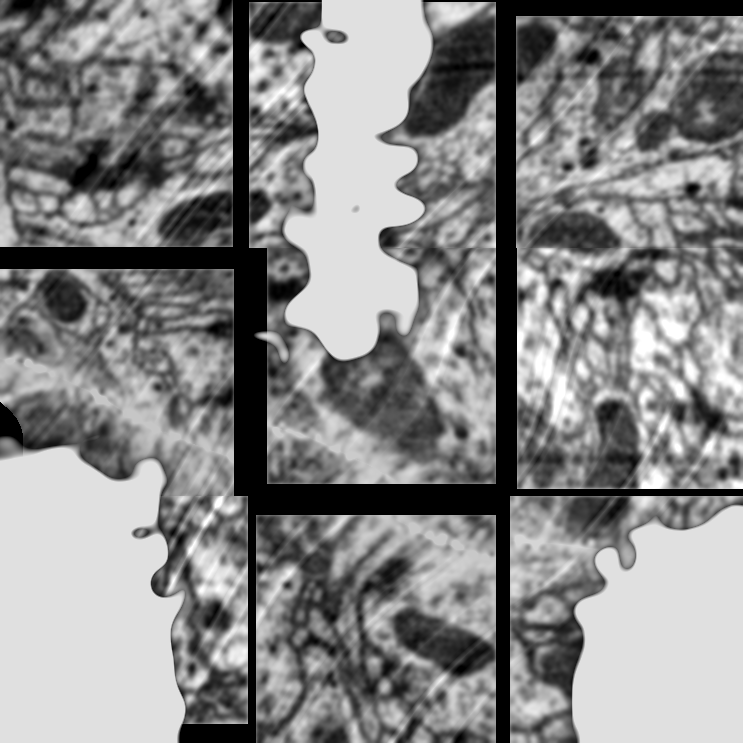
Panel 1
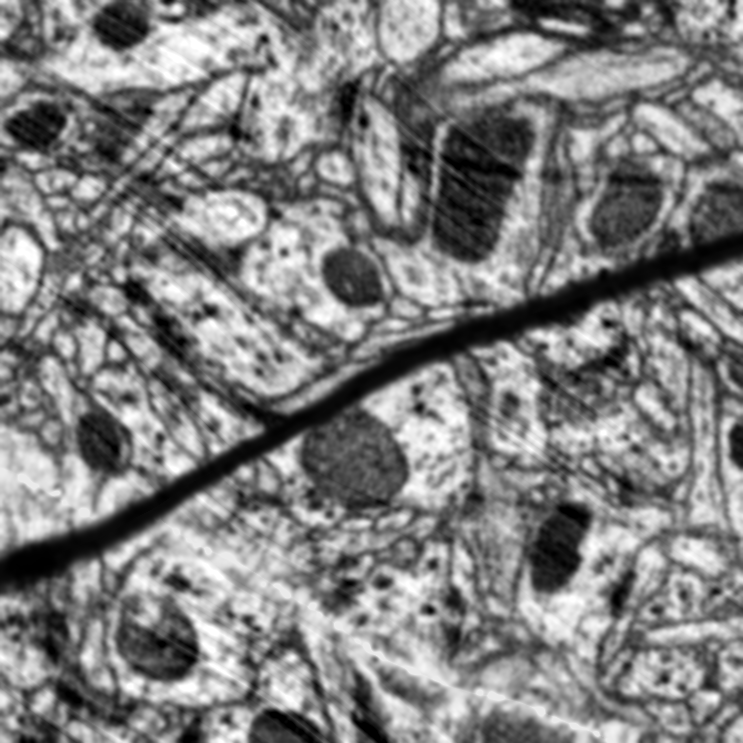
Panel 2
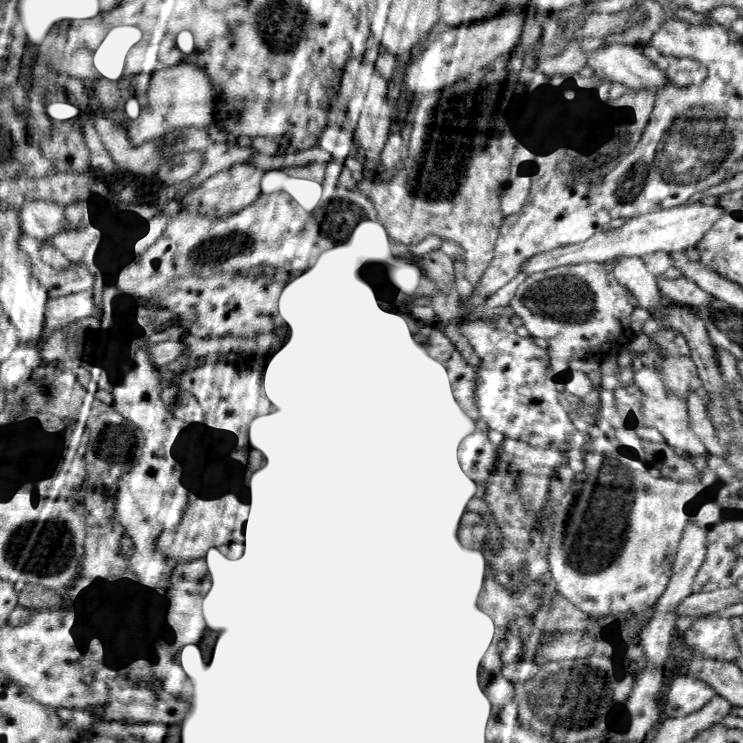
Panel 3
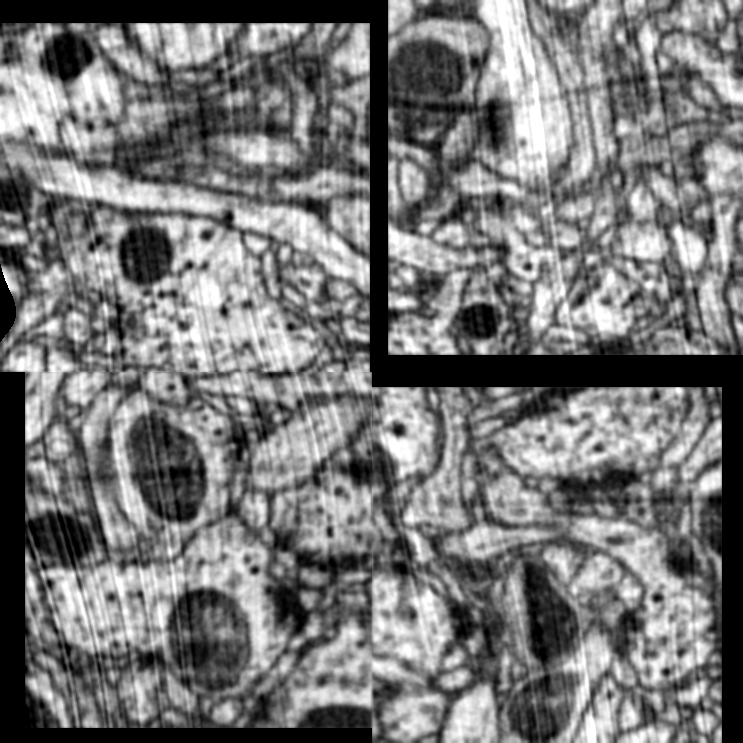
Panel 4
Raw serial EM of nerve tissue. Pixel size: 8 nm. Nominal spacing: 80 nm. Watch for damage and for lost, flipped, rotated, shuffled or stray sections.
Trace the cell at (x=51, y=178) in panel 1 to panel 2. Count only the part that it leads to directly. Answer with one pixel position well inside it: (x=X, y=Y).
(x=57, y=181)

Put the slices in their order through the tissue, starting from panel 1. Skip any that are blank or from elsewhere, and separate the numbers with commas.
1, 3, 2, 4

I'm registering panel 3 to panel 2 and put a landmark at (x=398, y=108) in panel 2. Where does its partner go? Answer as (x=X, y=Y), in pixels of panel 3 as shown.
(x=390, y=90)

